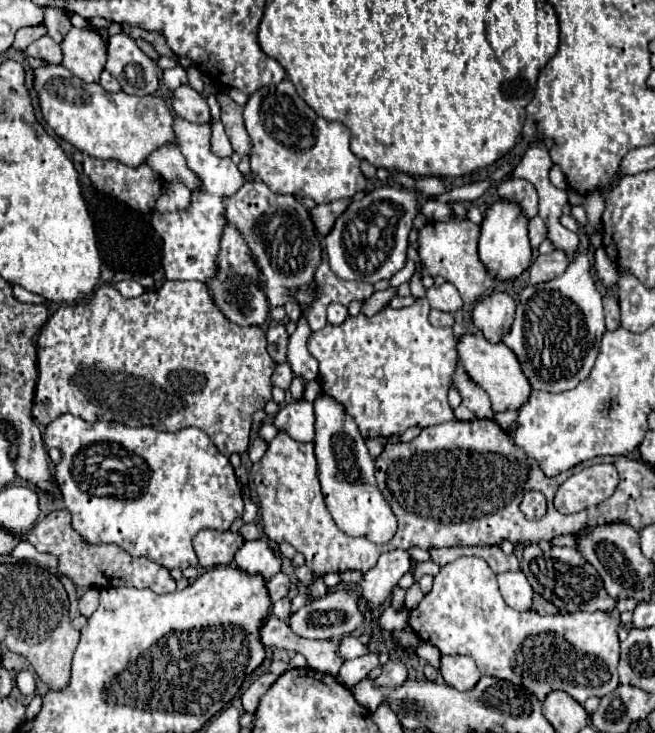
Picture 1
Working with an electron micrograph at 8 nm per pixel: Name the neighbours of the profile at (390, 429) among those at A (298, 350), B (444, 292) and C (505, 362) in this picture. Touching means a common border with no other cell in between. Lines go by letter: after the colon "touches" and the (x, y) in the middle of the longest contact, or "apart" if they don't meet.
A: touches (312, 355)
B: touches (428, 301)
C: touches (456, 351)

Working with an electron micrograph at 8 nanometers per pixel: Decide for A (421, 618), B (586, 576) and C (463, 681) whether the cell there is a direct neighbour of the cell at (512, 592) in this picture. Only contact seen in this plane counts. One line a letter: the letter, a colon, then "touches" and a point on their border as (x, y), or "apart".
A: touches (504, 599)
B: touches (528, 580)
C: apart

